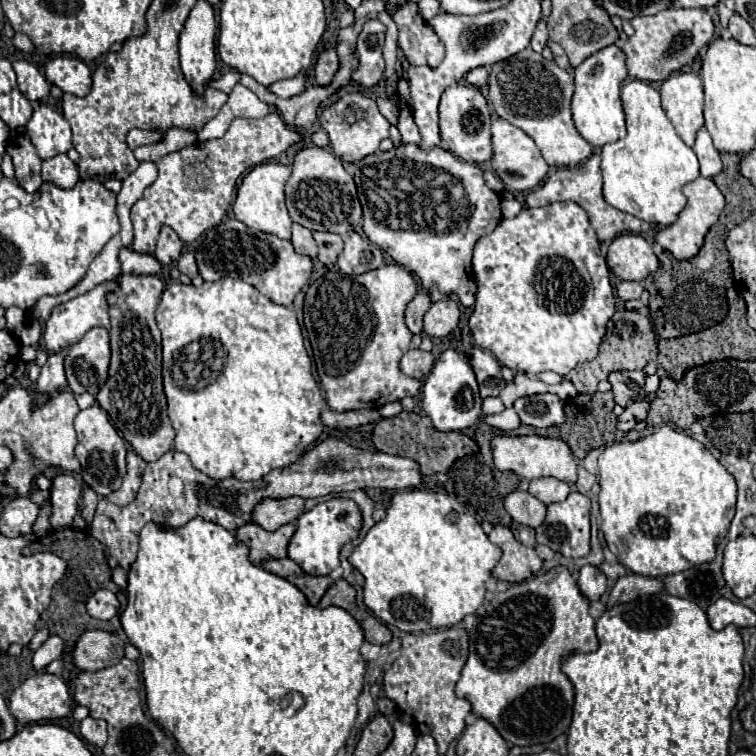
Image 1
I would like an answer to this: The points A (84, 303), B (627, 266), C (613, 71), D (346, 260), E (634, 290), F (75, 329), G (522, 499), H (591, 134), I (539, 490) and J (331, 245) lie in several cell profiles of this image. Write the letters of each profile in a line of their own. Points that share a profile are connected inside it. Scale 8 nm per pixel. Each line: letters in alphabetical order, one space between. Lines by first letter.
A F
B
C H
D
E
G
I
J

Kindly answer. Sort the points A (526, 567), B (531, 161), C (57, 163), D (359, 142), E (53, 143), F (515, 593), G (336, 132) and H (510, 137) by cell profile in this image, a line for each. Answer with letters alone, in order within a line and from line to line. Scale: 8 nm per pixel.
A
B H
C
D G
E
F

